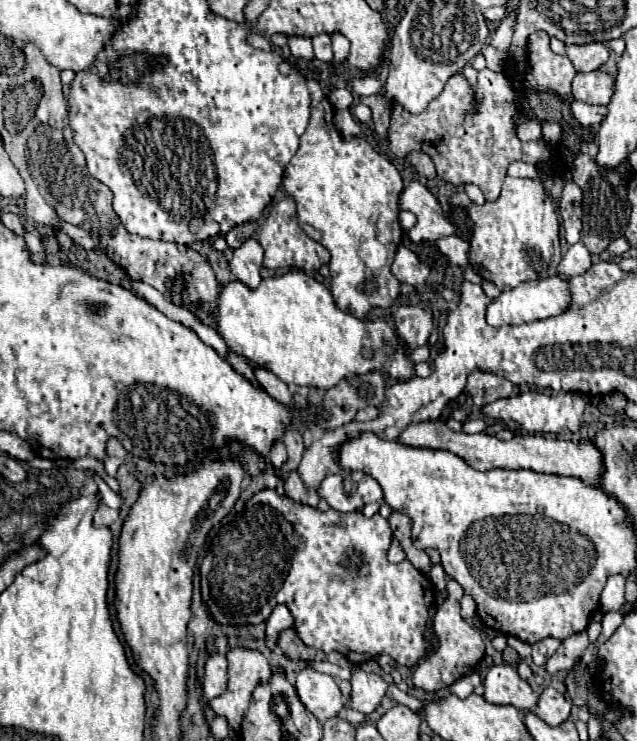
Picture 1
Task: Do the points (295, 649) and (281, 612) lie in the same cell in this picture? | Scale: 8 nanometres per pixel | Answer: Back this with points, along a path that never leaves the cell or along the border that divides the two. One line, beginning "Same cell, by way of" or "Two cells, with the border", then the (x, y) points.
Two cells, with the border (277, 644), (279, 634), (283, 630), (286, 630), (287, 628), (294, 627)

